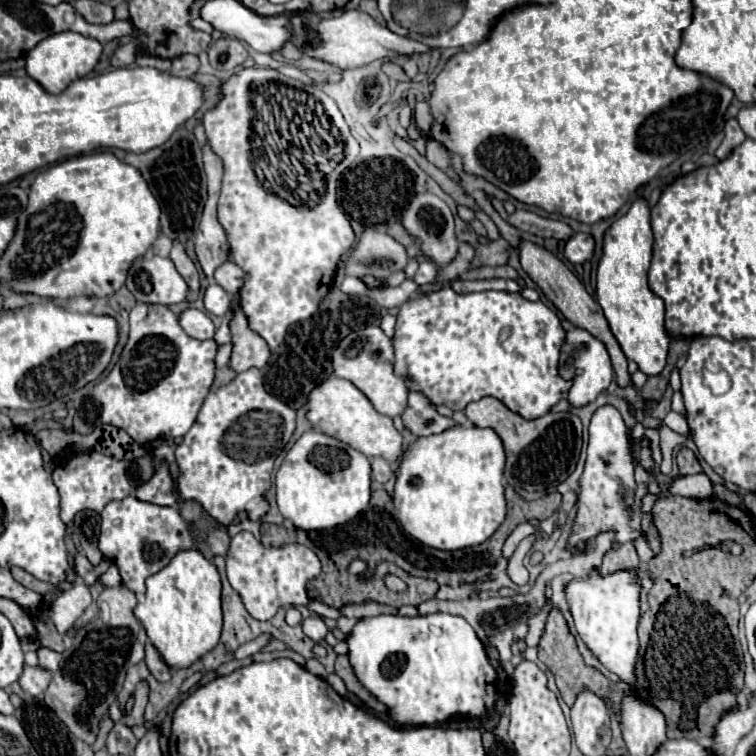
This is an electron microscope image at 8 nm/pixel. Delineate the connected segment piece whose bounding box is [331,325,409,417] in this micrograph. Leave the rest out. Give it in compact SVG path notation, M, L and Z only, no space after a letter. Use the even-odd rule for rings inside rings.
M365 327L361 331L353 331L343 337L333 351L333 373L341 379L351 381L371 403L373 407L387 417L401 415L407 407L407 387L401 377L393 373L393 345L391 339L383 333L381 327Z

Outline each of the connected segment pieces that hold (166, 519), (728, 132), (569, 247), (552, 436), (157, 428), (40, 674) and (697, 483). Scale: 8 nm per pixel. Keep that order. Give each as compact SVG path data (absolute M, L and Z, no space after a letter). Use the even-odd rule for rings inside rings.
M129 495L121 501L111 501L101 511L101 531L97 545L105 559L111 559L119 567L123 585L131 589L137 599L143 599L145 579L161 571L177 551L189 549L191 535L187 523L179 515L179 509L137 501L137 497Z
M727 119L727 121L725 121L725 137L723 137L721 145L719 145L717 151L715 151L715 157L717 157L717 159L725 159L725 157L731 153L731 149L735 149L737 145L741 145L745 139L747 139L747 137L745 137L745 133L741 131L741 127L737 125L737 121L735 121L735 119Z
M577 233L577 235L573 235L573 237L565 243L563 255L565 255L571 263L585 263L587 259L591 259L593 247L595 247L595 241L593 241L591 235L587 235L587 233Z
M483 397L481 401L469 403L465 415L477 427L491 427L501 437L507 453L505 479L515 489L553 493L575 469L581 451L581 419L573 413L547 413L537 419L523 419L509 411L495 397Z
M137 303L129 313L129 339L109 375L103 377L93 391L93 397L101 403L101 421L127 431L137 443L147 443L161 435L183 437L195 423L197 411L211 389L215 377L215 351L217 343L213 339L197 341L189 337L181 329L177 313L169 311L165 305Z
M39 665L37 667L23 667L23 673L19 677L19 683L23 687L23 691L31 693L31 695L39 695L47 689L51 681L51 673L47 669L41 669Z
M705 473L697 475L685 475L667 485L669 495L681 495L681 497L697 497L697 499L707 499L713 495L713 485Z

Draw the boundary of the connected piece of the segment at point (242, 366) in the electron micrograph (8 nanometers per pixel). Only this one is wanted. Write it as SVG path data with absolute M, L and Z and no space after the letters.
M235 303L231 307L229 329L231 329L231 343L233 343L229 367L235 373L243 373L251 367L257 367L257 369L265 367L269 361L271 349L261 335L253 333L253 329L249 329L247 317L239 303Z

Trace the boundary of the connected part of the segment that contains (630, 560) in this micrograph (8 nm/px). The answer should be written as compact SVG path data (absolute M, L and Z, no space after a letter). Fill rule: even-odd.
M625 543L619 549L605 553L603 569L639 569L639 555L633 543Z

